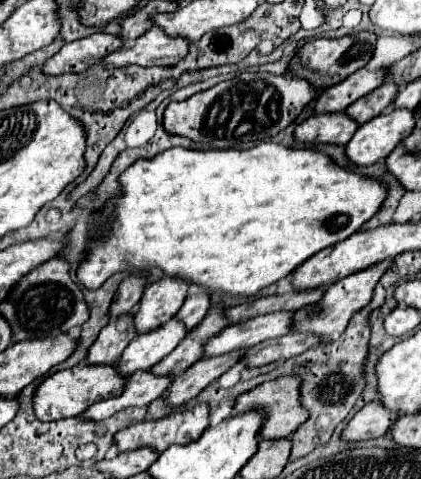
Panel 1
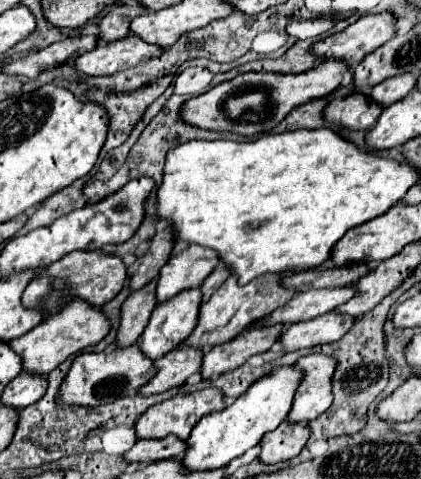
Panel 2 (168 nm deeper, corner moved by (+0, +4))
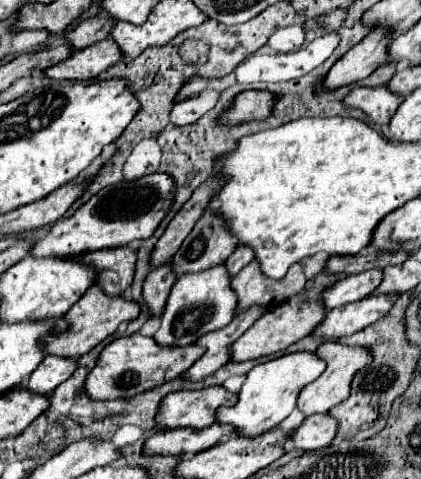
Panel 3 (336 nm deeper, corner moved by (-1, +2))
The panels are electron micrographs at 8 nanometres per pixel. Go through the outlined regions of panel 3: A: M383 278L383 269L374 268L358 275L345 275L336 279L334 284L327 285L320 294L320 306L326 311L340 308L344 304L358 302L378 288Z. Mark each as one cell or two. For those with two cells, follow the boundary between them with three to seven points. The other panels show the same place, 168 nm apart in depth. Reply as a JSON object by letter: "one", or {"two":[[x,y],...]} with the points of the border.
{"A":"one"}

